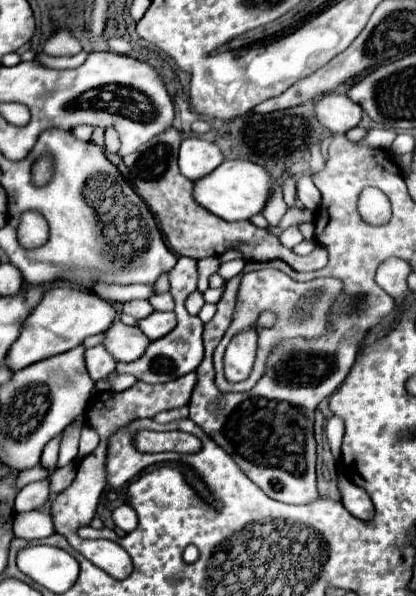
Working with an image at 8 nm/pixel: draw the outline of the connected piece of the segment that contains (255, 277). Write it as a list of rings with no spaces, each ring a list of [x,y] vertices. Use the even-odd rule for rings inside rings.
[[[259,269],[259,271],[251,271],[251,273],[245,273],[243,275],[243,281],[241,281],[241,287],[239,287],[239,307],[237,307],[237,311],[235,311],[235,319],[233,319],[233,323],[231,323],[231,327],[227,329],[227,333],[225,333],[225,337],[221,339],[221,343],[217,345],[217,349],[215,349],[215,353],[213,353],[213,361],[215,361],[215,371],[217,371],[217,377],[215,377],[215,383],[217,383],[217,387],[221,389],[221,391],[249,391],[257,381],[259,381],[259,377],[263,375],[263,369],[265,369],[265,359],[267,359],[267,355],[269,355],[269,351],[273,349],[273,345],[279,341],[279,337],[297,337],[297,335],[303,335],[303,337],[317,337],[317,335],[323,335],[325,333],[325,325],[327,325],[327,313],[329,313],[329,307],[331,307],[331,303],[333,303],[333,299],[337,297],[337,293],[341,291],[341,281],[337,281],[337,279],[313,279],[313,281],[307,281],[307,283],[297,283],[297,281],[293,281],[291,277],[287,277],[285,273],[281,273],[279,269]],[[311,289],[319,289],[321,293],[319,293],[319,297],[315,299],[315,305],[313,305],[313,309],[311,309],[311,313],[299,313],[299,309],[297,309],[297,305],[299,305],[299,299],[307,293],[307,291],[311,291]],[[265,309],[269,309],[269,311],[273,311],[273,313],[277,313],[277,323],[275,323],[275,327],[271,327],[271,329],[263,329],[263,327],[257,327],[257,317],[259,317],[259,313],[261,311],[265,311]],[[247,325],[255,325],[257,327],[257,331],[259,331],[259,349],[257,349],[257,357],[255,357],[255,365],[253,365],[253,371],[251,371],[251,377],[247,377],[247,381],[239,381],[239,383],[231,383],[231,381],[227,381],[227,377],[225,377],[225,373],[223,373],[223,353],[225,353],[225,349],[227,349],[227,345],[231,343],[231,337],[235,337],[235,333],[239,333],[239,329],[247,329]]]

